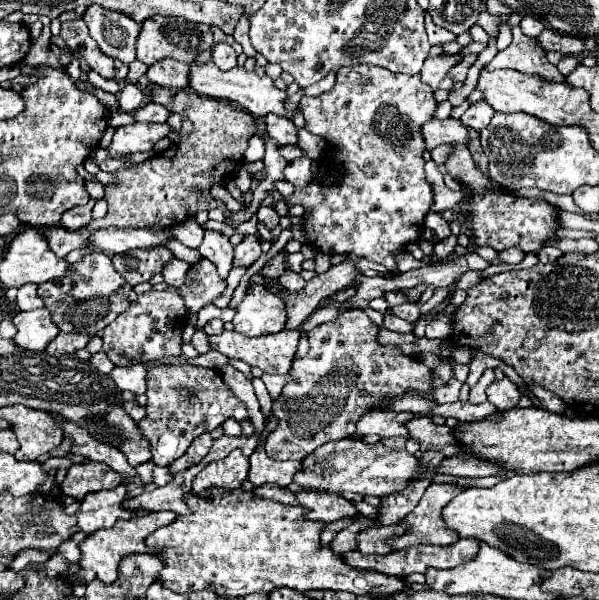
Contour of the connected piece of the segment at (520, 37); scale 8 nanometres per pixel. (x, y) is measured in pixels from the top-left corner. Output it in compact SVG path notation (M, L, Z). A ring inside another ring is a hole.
M513 26L513 42L509 48L499 52L489 64L485 64L485 70L497 70L497 68L509 68L523 74L537 74L543 80L555 80L563 82L561 72L555 64L551 64L545 56L545 52L539 52L539 46L533 38L525 36L519 26Z

